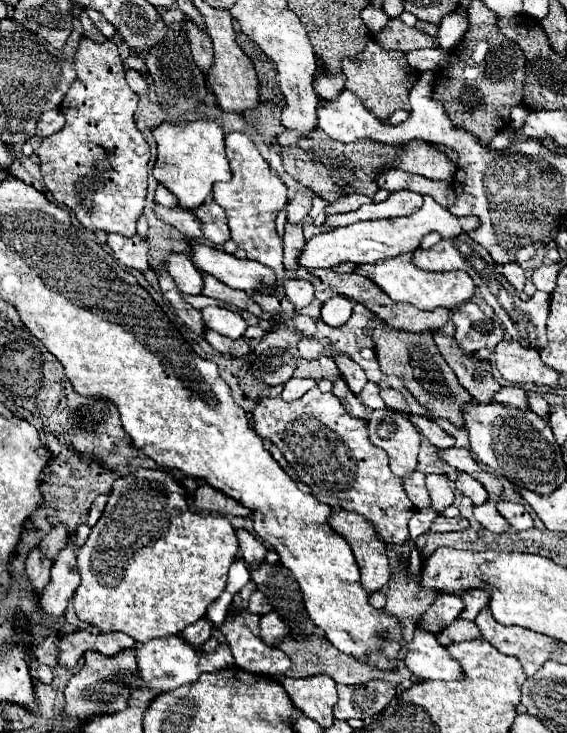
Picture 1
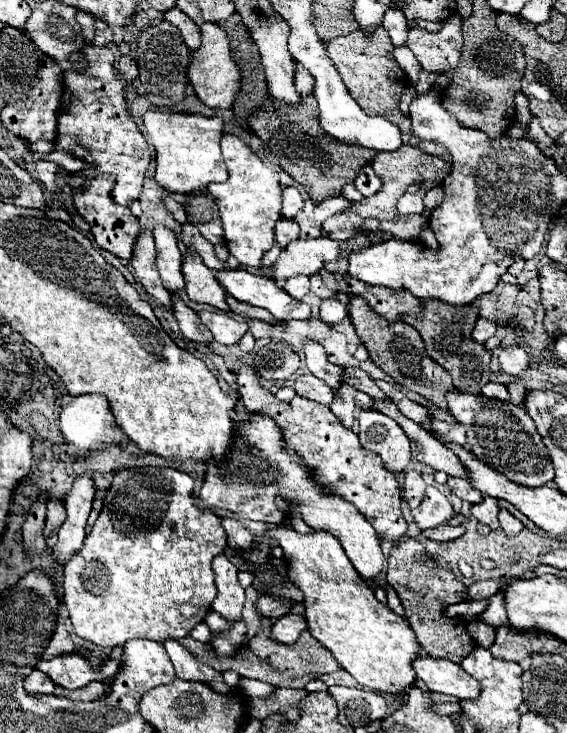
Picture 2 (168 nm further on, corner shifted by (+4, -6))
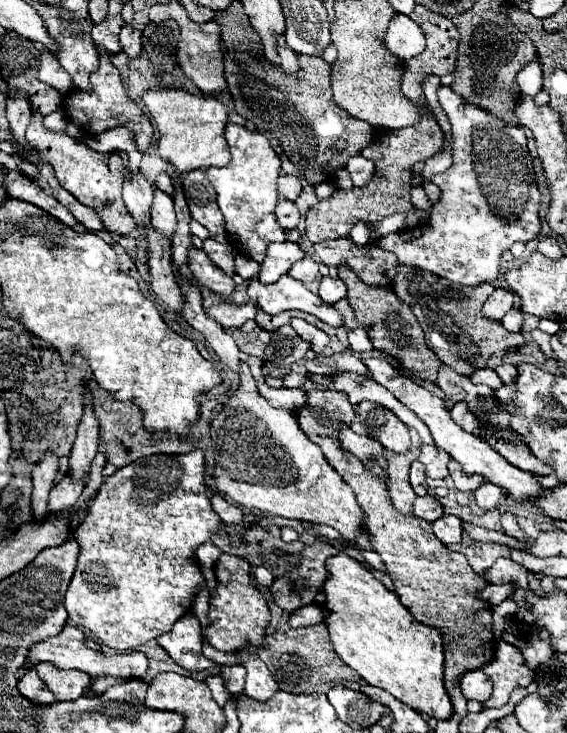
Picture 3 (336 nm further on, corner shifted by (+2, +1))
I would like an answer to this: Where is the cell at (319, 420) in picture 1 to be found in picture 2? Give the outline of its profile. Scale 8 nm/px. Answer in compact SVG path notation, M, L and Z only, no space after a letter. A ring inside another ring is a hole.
M250 366L238 370L236 384L246 408L250 412L268 412L272 416L282 430L286 446L302 454L306 464L314 470L316 480L320 480L326 490L330 488L330 492L350 500L382 538L398 542L406 536L406 520L400 510L396 476L384 468L380 456L362 448L358 436L350 428L344 428L326 404L302 396L294 396L290 402L280 402L274 394L262 388L256 370Z

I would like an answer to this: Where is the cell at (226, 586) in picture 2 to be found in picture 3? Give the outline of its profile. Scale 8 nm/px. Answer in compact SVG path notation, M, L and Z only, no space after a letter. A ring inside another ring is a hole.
M206 543L202 547L198 547L198 565L206 577L206 585L210 589L210 593L214 593L216 589L216 577L214 577L214 565L218 563L222 551L214 545L214 543Z

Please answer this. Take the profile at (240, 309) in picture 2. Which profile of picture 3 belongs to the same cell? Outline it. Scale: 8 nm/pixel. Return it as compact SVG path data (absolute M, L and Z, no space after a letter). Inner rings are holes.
M190 249L190 271L198 285L208 287L222 299L230 299L234 295L236 283L226 273L222 273L222 269L212 265L212 261L206 259L206 253L202 249Z

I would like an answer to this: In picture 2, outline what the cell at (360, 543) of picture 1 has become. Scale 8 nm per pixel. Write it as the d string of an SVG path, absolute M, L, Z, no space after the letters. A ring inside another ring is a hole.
M252 414L250 420L238 422L236 444L232 444L232 448L232 456L224 460L224 468L220 468L220 464L208 464L200 490L200 506L210 510L234 512L238 518L280 526L290 524L296 514L292 506L298 504L298 516L312 530L330 532L334 538L340 540L352 566L364 580L374 578L382 570L384 556L372 524L348 500L336 494L326 494L322 490L322 486L312 476L312 468L304 464L302 456L296 454L296 450L286 448L282 432L270 416ZM278 498L288 504L284 510L278 508Z

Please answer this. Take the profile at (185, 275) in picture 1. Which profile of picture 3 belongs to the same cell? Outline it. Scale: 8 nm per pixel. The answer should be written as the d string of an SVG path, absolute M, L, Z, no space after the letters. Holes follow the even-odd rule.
M160 189L154 191L154 205L152 205L152 225L154 229L164 235L166 239L172 239L176 231L176 215L174 215L174 203L172 197Z

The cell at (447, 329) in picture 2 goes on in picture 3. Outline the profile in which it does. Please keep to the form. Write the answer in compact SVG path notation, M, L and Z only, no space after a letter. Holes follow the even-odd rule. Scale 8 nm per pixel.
M406 265L398 267L398 275L394 281L394 293L412 307L418 317L426 345L436 353L436 357L454 369L456 373L470 377L478 369L486 367L486 361L506 347L522 347L522 333L506 331L500 321L486 321L480 309L486 297L494 291L492 285L478 285L478 289L462 289L462 285L454 285L442 277L434 277L434 273L422 273L420 269L406 269Z

